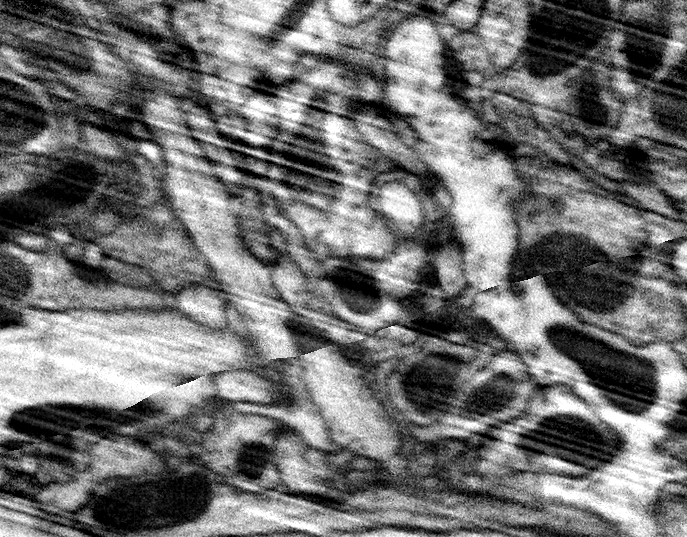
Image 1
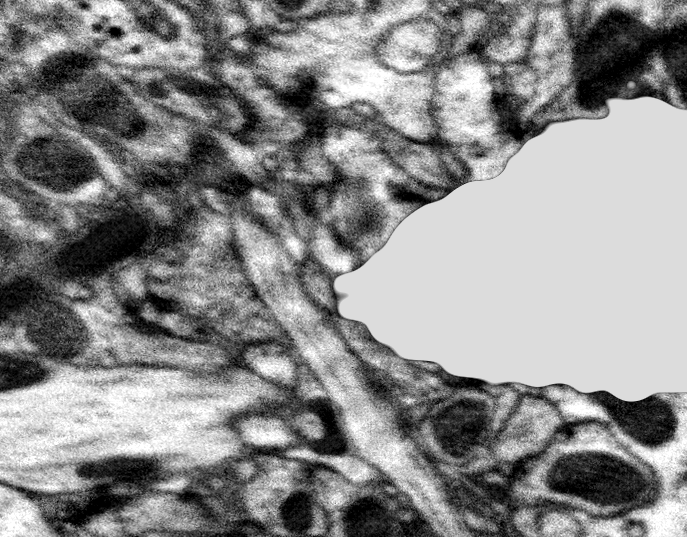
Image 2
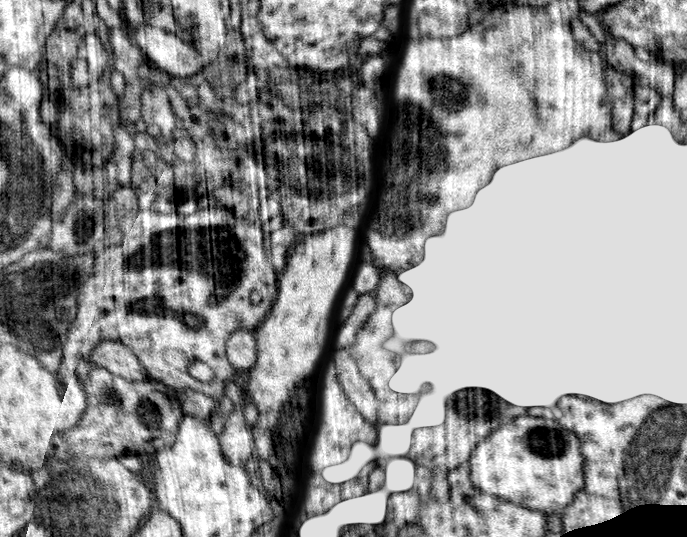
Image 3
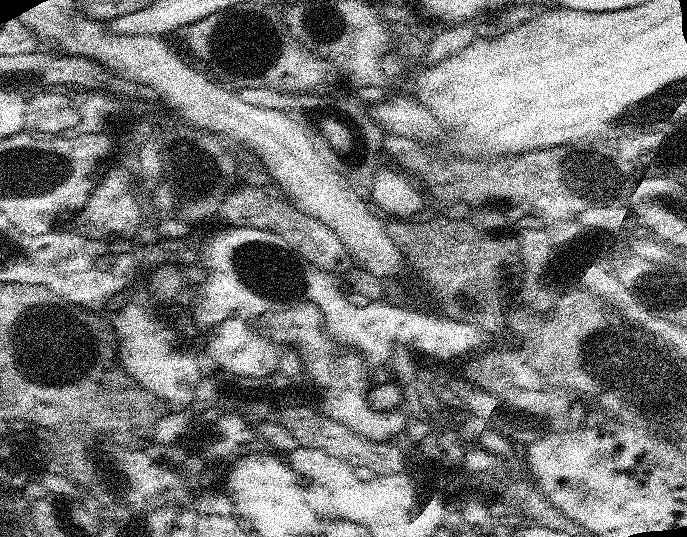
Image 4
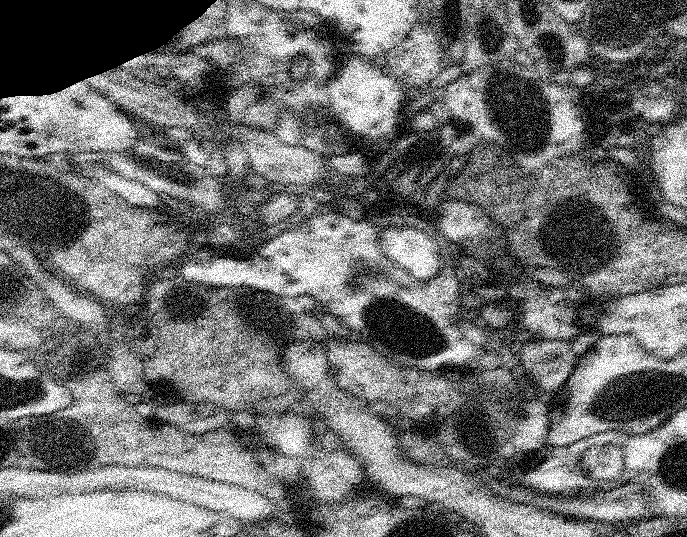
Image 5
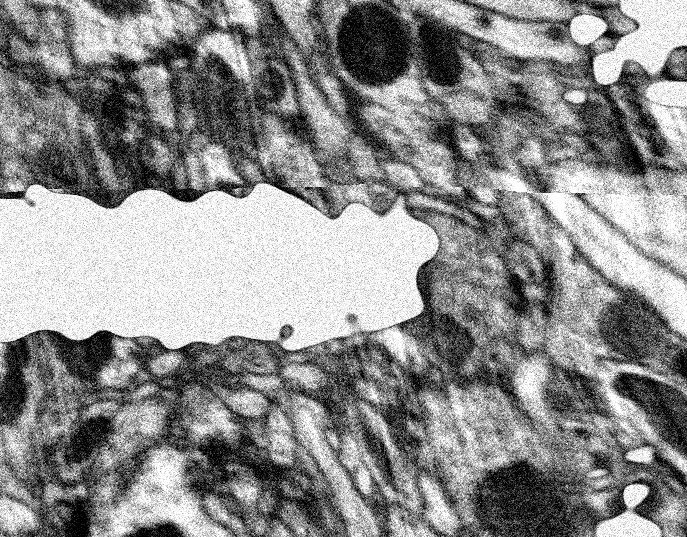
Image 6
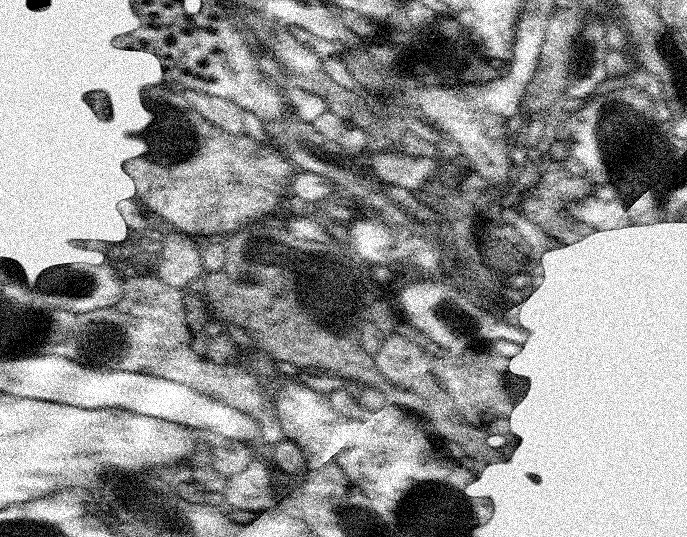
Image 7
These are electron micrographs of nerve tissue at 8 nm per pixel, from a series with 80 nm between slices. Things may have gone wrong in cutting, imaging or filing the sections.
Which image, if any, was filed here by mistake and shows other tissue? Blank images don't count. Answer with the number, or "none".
3

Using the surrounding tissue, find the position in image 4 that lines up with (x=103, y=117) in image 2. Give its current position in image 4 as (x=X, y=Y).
(x=630, y=354)

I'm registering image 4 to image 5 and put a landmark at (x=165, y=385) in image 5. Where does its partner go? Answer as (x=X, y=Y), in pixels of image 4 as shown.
(x=492, y=235)

